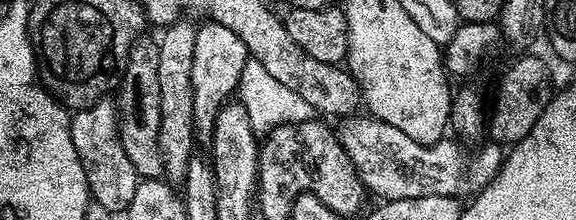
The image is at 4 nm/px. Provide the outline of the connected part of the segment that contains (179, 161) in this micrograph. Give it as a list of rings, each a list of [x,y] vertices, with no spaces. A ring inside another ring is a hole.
[[[182,19],[164,26],[162,37],[159,37],[159,147],[163,155],[165,177],[170,182],[181,183],[185,180],[188,161],[195,154],[195,130],[193,128],[193,84],[191,83],[191,65],[195,63],[195,35],[197,25],[192,20]]]

